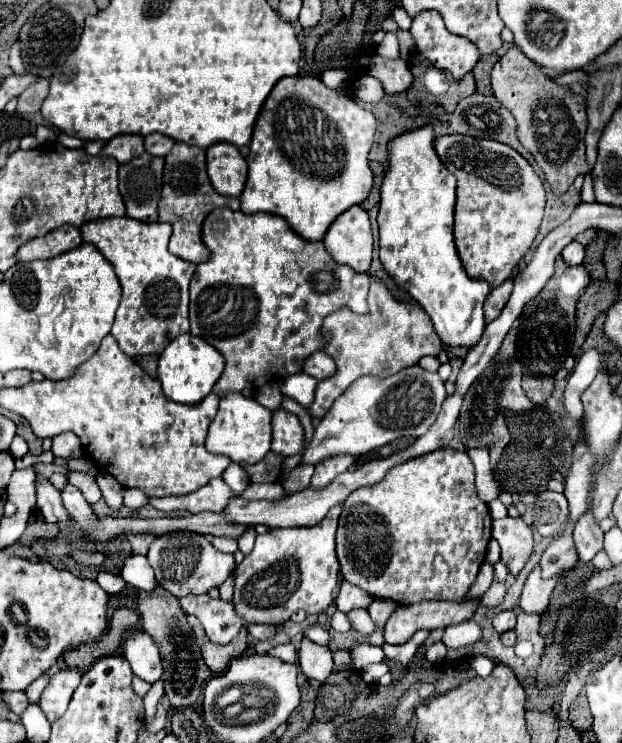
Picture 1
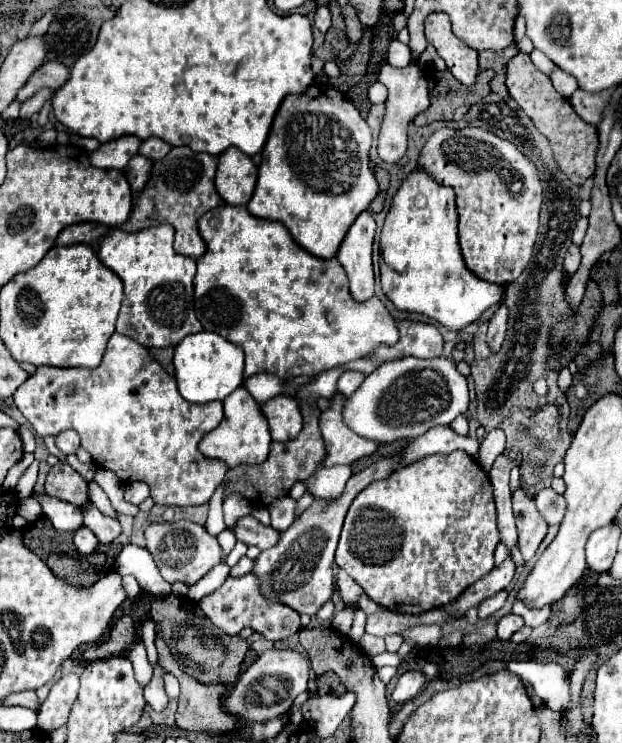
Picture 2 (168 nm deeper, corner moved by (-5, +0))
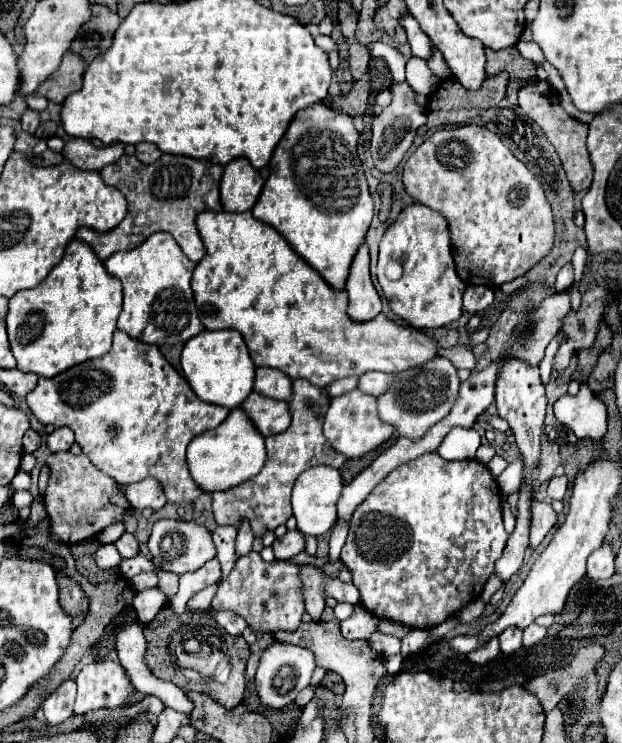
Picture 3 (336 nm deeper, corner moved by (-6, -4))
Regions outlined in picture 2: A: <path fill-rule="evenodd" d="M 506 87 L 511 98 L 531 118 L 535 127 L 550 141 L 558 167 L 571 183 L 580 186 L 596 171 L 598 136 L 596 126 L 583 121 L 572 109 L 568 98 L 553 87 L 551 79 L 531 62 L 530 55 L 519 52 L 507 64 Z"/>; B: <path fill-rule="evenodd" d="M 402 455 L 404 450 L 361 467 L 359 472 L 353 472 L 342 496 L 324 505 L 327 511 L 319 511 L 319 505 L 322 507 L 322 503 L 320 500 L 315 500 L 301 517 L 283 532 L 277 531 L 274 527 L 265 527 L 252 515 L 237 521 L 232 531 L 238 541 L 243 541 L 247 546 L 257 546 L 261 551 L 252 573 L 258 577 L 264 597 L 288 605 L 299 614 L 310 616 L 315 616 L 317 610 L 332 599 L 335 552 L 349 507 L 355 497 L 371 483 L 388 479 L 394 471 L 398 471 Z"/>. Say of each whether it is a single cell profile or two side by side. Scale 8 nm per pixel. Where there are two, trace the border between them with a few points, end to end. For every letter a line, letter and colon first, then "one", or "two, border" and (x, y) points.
A: one
B: two, border (280, 532), (277, 543), (261, 551)

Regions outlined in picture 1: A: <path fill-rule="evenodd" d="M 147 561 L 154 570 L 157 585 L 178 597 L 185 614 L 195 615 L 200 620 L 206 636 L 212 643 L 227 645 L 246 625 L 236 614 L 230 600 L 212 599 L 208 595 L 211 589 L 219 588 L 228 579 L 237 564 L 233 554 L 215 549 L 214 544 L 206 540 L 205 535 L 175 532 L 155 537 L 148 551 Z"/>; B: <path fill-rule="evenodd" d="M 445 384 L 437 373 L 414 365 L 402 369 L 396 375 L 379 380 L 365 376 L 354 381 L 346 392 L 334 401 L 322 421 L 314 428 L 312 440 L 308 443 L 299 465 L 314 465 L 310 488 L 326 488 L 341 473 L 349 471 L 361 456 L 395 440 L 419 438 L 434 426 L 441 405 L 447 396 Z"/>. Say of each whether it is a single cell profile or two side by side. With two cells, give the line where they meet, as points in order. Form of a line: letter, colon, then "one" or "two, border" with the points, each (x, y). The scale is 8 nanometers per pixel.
A: two, border (207, 594), (195, 595), (189, 593), (179, 600)
B: two, border (356, 460), (350, 455), (335, 455), (314, 465)

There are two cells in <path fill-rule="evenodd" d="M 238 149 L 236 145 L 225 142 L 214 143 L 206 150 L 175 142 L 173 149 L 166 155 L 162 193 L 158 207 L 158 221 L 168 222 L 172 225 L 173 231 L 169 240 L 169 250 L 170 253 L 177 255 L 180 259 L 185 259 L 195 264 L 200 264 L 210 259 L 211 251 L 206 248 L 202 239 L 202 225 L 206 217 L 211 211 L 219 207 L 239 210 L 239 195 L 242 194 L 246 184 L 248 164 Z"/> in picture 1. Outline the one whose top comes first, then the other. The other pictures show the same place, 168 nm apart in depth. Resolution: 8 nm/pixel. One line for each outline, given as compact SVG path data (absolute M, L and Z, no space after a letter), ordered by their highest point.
M175 142L173 149L165 158L158 207L158 221L168 222L173 228L169 240L170 253L195 264L210 259L211 251L206 248L202 239L202 225L210 212L219 207L239 210L240 200L237 197L220 195L211 185L206 171L205 149Z
M218 142L205 150L207 176L220 195L239 198L246 184L248 164L238 149Z

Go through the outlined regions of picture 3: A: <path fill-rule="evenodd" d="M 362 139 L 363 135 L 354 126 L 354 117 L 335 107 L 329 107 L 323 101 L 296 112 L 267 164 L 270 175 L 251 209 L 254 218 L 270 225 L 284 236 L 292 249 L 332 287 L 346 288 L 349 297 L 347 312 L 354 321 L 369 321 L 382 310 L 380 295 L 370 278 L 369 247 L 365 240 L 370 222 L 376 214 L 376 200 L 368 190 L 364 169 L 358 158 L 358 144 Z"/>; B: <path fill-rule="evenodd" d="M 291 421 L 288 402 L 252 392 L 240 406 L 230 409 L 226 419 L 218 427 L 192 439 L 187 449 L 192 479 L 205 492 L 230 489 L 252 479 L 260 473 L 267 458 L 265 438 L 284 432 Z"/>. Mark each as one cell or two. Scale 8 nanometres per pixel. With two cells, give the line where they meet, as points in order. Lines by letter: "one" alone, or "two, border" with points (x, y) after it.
A: two, border (364, 240), (358, 245), (353, 254), (345, 278), (345, 287)
B: two, border (238, 406), (244, 410), (251, 423), (265, 437)

